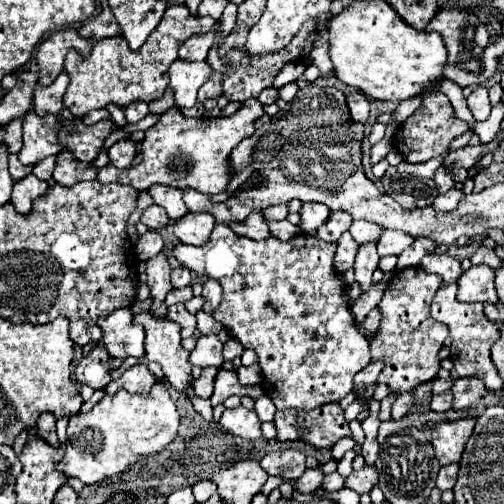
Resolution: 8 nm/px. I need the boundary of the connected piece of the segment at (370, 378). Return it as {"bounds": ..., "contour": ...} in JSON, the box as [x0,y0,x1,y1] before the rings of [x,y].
{"bounds":[355,361,383,387],"contour":[[[375,361],[375,363],[369,363],[361,373],[357,373],[355,375],[355,387],[359,387],[359,385],[371,385],[371,383],[375,383],[377,381],[377,377],[379,377],[379,373],[381,373],[381,369],[383,369],[383,361]]]}

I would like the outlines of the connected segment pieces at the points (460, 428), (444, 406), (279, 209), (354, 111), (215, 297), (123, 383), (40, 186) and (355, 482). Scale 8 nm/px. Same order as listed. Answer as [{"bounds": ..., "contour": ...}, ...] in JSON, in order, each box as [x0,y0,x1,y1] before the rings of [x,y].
[{"bounds":[431,419,475,465],"contour":[[[459,419],[441,423],[431,433],[431,445],[435,449],[435,457],[441,465],[459,463],[465,443],[471,437],[475,427],[475,419]]]},{"bounds":[429,391,453,411],"contour":[[[447,391],[447,393],[441,393],[441,395],[433,395],[431,397],[431,403],[429,403],[429,409],[431,411],[449,411],[451,409],[451,403],[453,403],[453,397],[451,397],[451,393]]]},{"bounds":[263,205,289,221],"contour":[[[273,205],[273,207],[267,207],[263,213],[267,221],[281,221],[281,219],[287,219],[289,205]]]},{"bounds":[347,93,369,123],"contour":[[[361,93],[347,95],[347,107],[349,107],[351,119],[355,123],[365,123],[367,121],[367,117],[369,117],[369,101],[365,99],[365,95],[361,95]]]},{"bounds":[203,279,221,315],"contour":[[[207,279],[203,283],[203,297],[205,297],[203,311],[213,315],[215,309],[219,307],[219,303],[221,303],[221,285],[217,285],[217,281],[213,281],[213,279]]]},{"bounds":[105,365,157,395],"contour":[[[133,365],[115,383],[109,383],[109,387],[105,387],[105,391],[109,395],[115,395],[121,389],[125,389],[129,393],[149,393],[155,383],[157,383],[157,377],[145,365]]]},{"bounds":[11,173,49,215],"contour":[[[31,173],[31,175],[27,175],[25,179],[21,179],[21,181],[17,181],[17,183],[13,185],[11,203],[13,203],[13,207],[15,207],[21,215],[27,215],[29,209],[31,209],[31,205],[33,205],[33,201],[35,201],[37,197],[41,197],[47,189],[49,189],[47,181],[41,181],[41,179],[37,179],[37,177]]]},{"bounds":[345,467,377,493],"contour":[[[363,467],[359,471],[353,471],[345,479],[345,487],[361,493],[371,493],[371,489],[377,485],[377,469],[375,467]]]}]

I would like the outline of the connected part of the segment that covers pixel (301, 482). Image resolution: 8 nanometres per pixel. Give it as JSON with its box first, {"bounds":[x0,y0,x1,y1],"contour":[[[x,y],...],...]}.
{"bounds":[293,467,323,493],"contour":[[[319,467],[315,469],[307,469],[295,483],[293,483],[293,489],[299,491],[299,493],[313,493],[315,489],[319,489],[323,481],[323,473]]]}

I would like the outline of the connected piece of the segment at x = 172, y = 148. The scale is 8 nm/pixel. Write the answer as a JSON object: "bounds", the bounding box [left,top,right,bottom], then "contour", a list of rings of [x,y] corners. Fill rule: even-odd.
{"bounds":[97,99,263,195],"contour":[[[247,99],[241,103],[235,115],[217,117],[217,119],[183,117],[179,109],[173,107],[167,113],[163,113],[159,123],[145,133],[145,141],[141,145],[143,159],[137,167],[121,171],[110,163],[107,167],[99,169],[97,179],[99,183],[121,183],[141,191],[153,185],[169,185],[175,189],[197,189],[205,195],[223,193],[227,191],[227,185],[233,177],[229,155],[243,139],[255,133],[255,121],[261,119],[261,115],[263,115],[263,105],[257,99]],[[183,161],[185,165],[173,165]]]}

